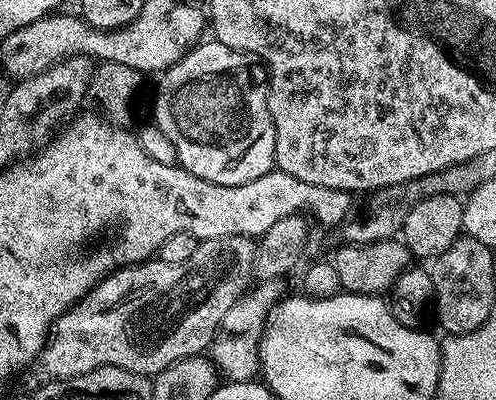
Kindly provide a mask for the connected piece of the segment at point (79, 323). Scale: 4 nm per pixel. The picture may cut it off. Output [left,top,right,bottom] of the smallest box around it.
[35,237,255,381]

